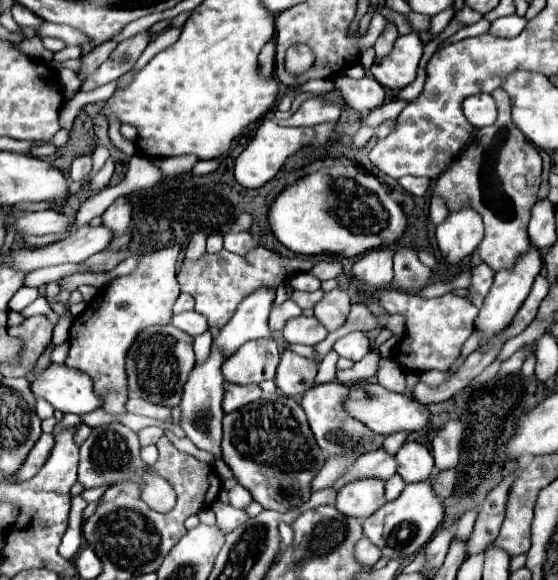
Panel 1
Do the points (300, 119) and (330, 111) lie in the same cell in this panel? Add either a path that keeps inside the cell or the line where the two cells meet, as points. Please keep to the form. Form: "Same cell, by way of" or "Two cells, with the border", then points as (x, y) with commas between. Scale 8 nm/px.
Same cell, by way of (314, 118)

